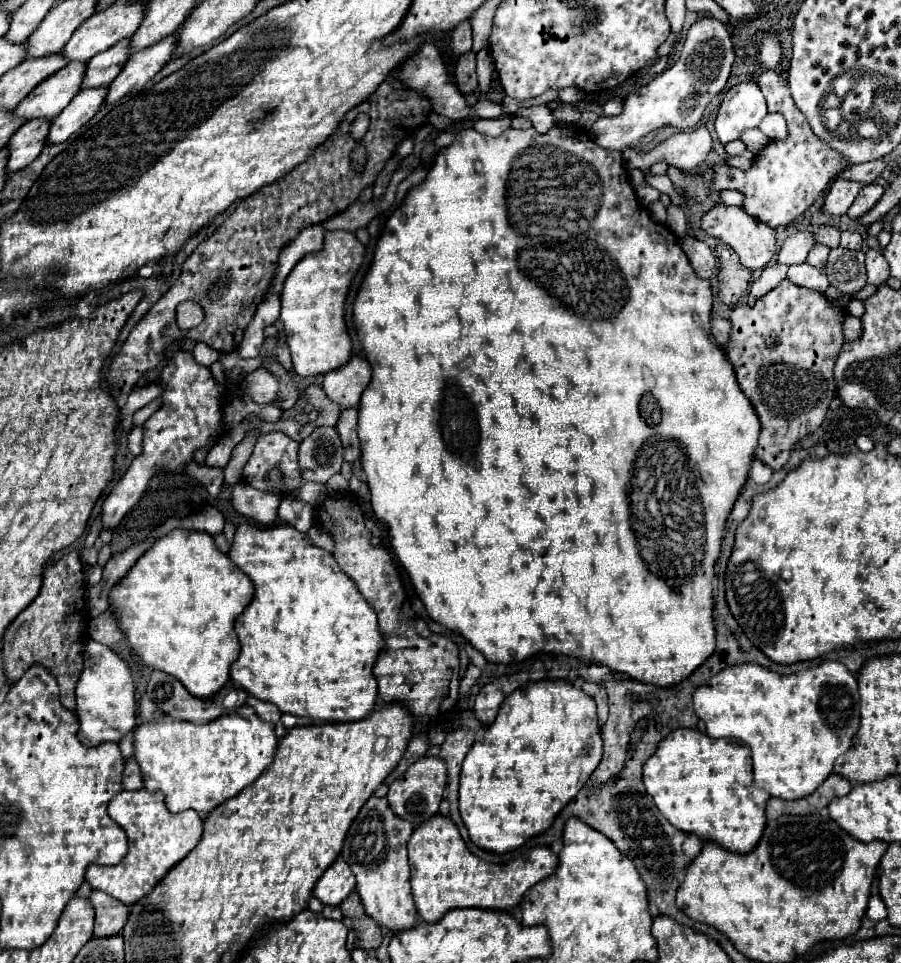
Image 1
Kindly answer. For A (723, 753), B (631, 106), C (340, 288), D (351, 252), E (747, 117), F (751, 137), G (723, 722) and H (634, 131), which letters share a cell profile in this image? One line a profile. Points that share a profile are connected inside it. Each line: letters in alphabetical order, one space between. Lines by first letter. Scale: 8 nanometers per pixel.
A
B H
C D
E
F
G

